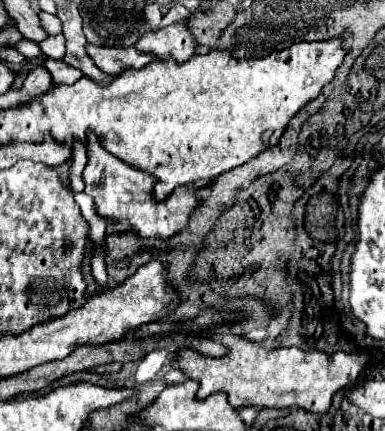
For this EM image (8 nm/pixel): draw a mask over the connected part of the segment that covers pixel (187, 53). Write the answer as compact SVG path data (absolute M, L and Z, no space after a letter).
M183 20L143 34L135 48L141 52L151 52L157 58L171 58L181 64L195 54L197 40L191 32L189 22Z

